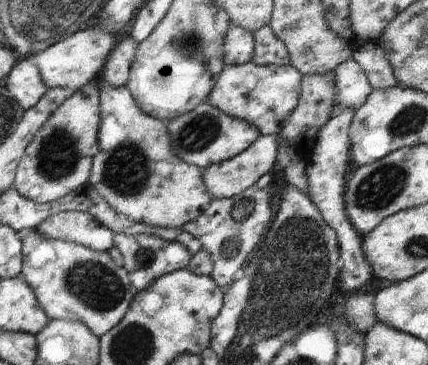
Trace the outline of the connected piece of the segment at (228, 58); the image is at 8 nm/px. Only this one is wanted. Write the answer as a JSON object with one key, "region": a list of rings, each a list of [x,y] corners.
{"region":[[[231,24],[223,43],[225,65],[247,64],[253,58],[255,40],[252,32]]]}

